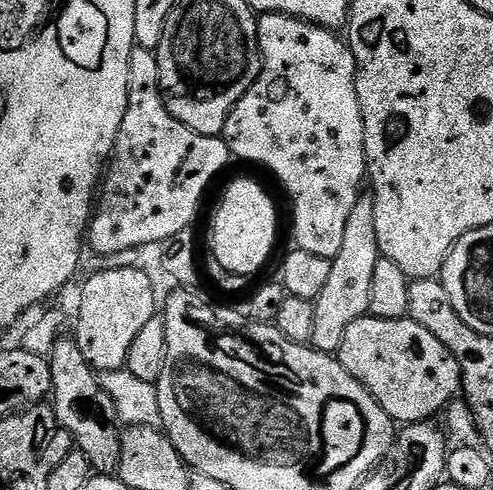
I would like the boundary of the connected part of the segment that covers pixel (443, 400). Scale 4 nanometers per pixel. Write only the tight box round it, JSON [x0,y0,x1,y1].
[336,314,461,425]

